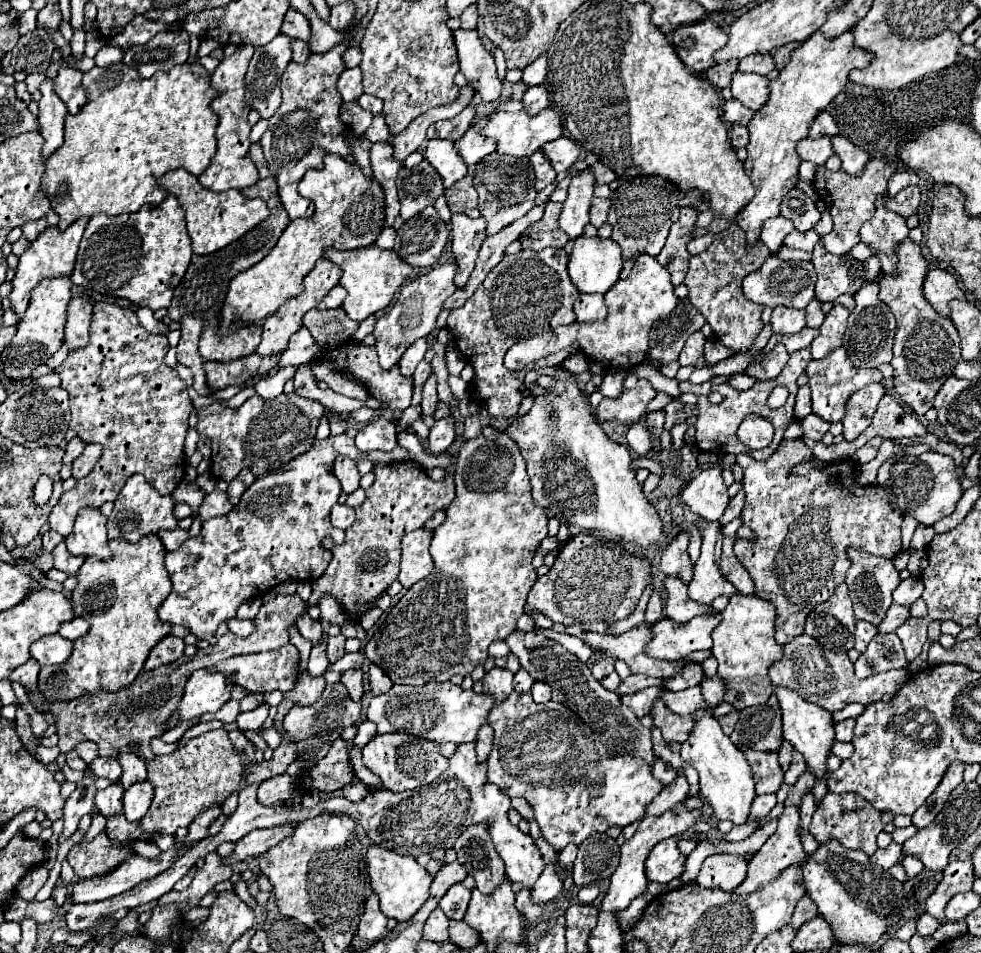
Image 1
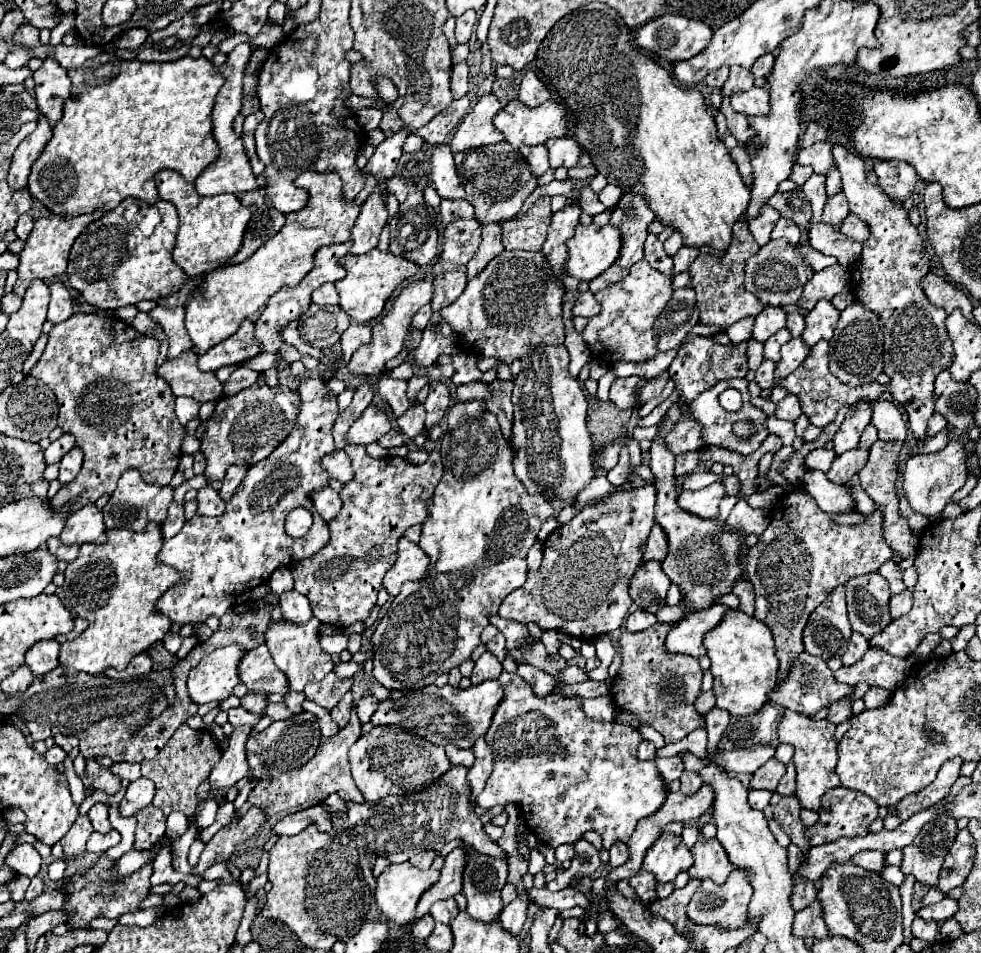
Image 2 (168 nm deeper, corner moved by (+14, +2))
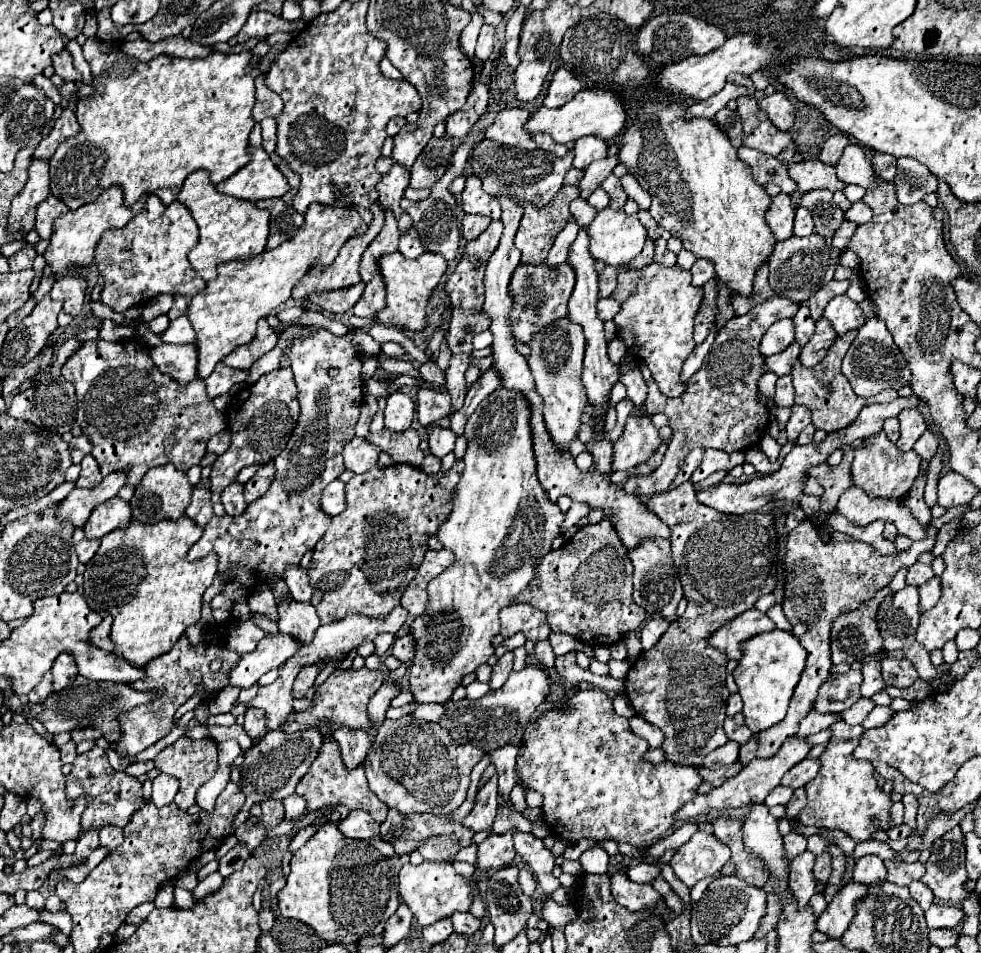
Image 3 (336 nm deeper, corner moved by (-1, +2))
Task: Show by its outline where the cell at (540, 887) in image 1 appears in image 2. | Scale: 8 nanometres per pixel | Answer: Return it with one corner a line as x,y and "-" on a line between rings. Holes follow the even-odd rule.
528,892
516,896
516,900
512,900
502,912
500,912
500,924
512,932
512,934
520,934
524,922
526,922
526,910
530,904
530,896

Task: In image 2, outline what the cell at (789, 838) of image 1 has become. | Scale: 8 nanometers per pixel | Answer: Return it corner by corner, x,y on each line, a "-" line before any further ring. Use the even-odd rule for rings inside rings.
734,868
728,880
720,886
714,884
712,880
702,882
702,886
694,894
694,900
688,904
688,916
698,924
720,924
722,928
740,928
746,924
748,918
750,896
752,896
750,872
742,868

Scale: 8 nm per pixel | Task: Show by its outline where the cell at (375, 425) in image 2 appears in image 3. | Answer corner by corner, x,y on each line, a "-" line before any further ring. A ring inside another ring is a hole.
393,392
385,408
385,428
397,430
397,432
407,430
413,422
413,414
415,414
413,398
403,392

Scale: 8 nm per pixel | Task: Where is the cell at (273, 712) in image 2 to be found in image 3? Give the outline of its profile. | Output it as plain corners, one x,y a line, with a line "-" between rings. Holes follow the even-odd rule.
335,726
333,730
333,738
339,744
341,756
343,756
343,764
345,768
357,768
365,764
367,758
367,750
369,750
369,738
363,730
349,730
345,726

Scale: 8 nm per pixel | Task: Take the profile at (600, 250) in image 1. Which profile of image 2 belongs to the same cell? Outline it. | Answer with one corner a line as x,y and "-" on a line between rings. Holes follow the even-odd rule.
610,224
606,226
576,226
574,238
566,242
568,248
568,260
564,264
568,276
590,282
602,272
606,272
618,252
620,252
620,232
616,232

